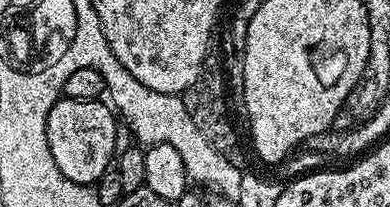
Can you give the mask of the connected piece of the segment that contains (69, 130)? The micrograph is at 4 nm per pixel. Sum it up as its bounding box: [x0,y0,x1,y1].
[45,99,119,185]

